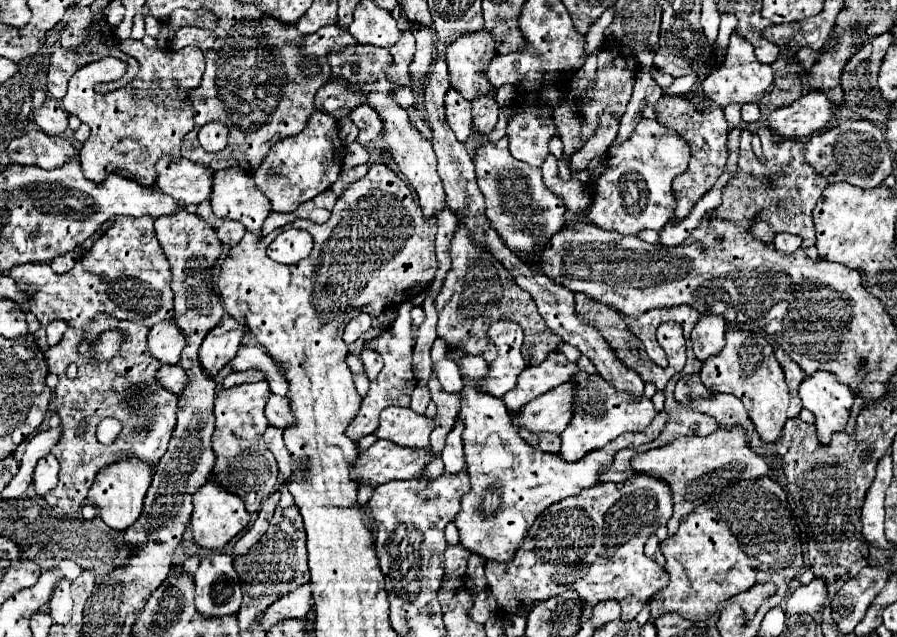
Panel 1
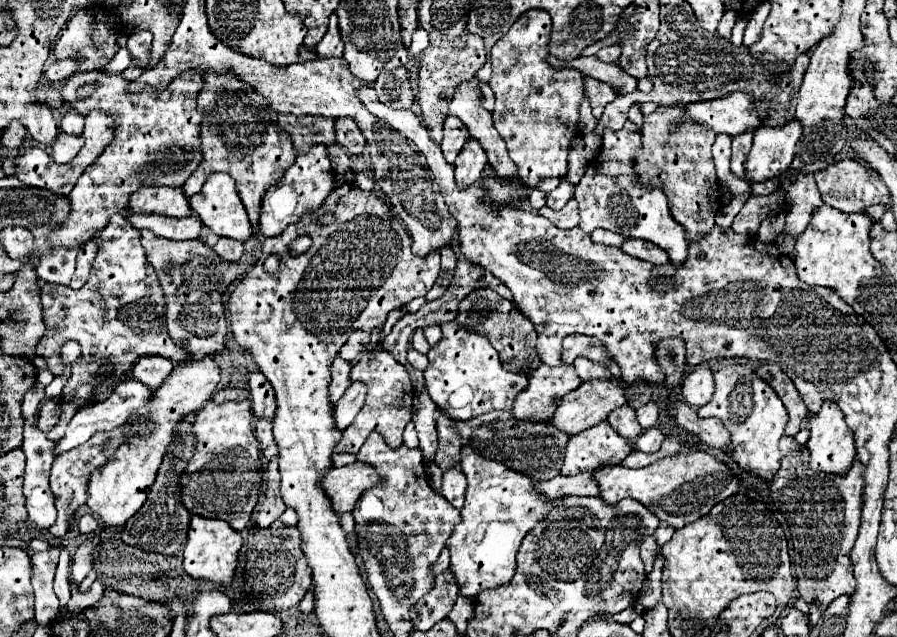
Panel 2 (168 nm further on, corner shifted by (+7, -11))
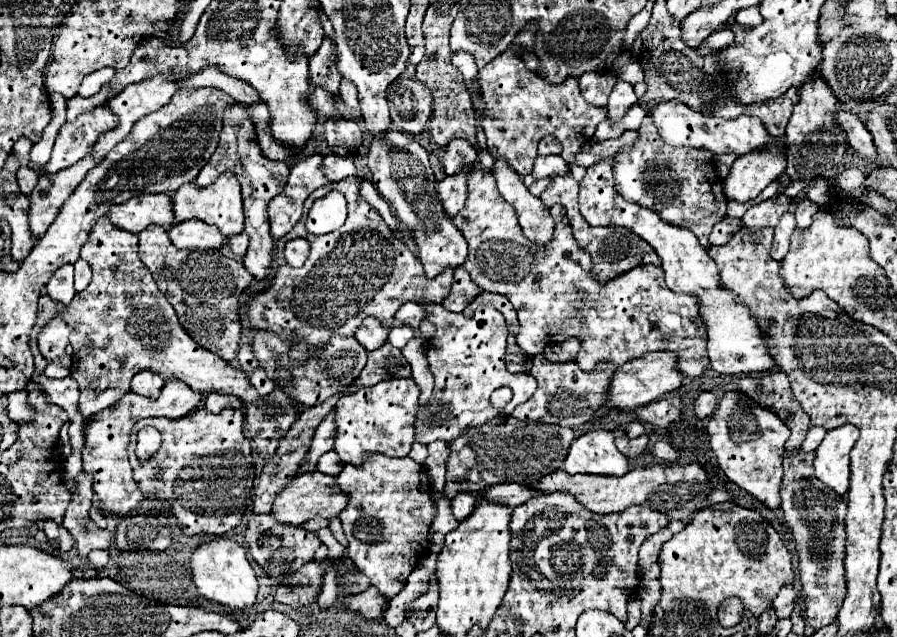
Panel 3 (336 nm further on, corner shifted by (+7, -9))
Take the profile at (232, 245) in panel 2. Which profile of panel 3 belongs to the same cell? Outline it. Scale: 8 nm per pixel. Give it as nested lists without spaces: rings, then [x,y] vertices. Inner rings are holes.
[[[238,233],[238,235],[230,237],[230,239],[228,239],[228,247],[230,247],[230,251],[232,251],[234,255],[242,257],[242,255],[246,253],[246,249],[248,249],[248,235],[246,235],[246,233]]]

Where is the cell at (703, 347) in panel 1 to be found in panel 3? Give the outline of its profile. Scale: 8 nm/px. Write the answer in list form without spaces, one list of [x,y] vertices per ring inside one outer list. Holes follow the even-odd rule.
[[[702,391],[702,393],[696,397],[696,401],[694,401],[694,411],[696,411],[696,415],[698,415],[700,419],[710,417],[716,407],[718,407],[718,399],[716,399],[716,395],[710,393],[710,391]]]

